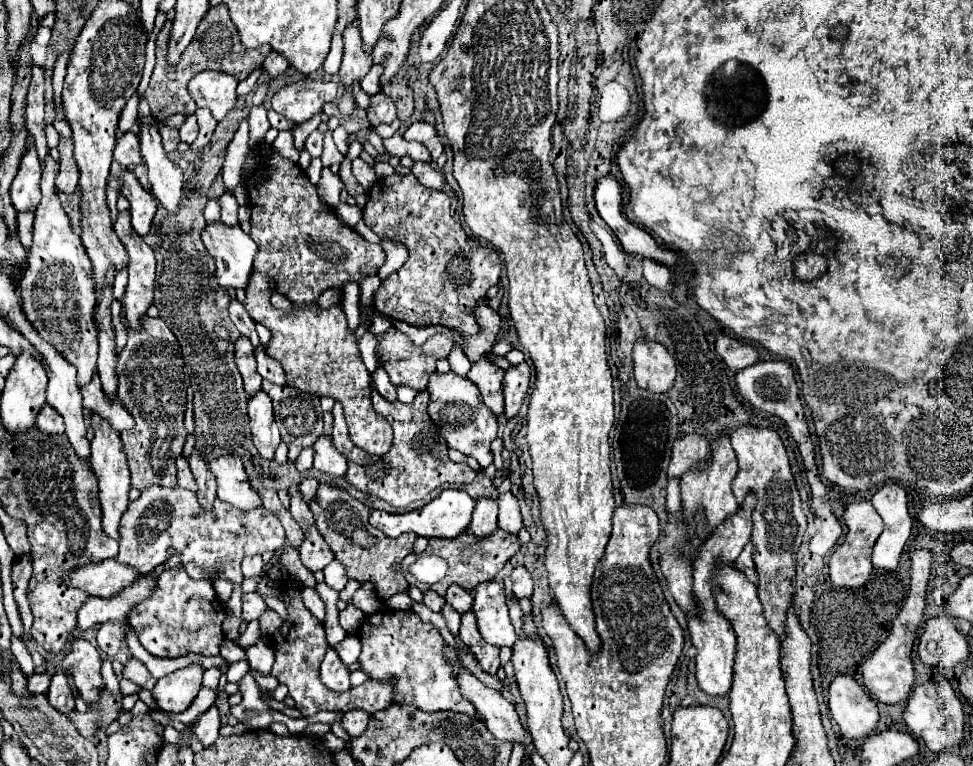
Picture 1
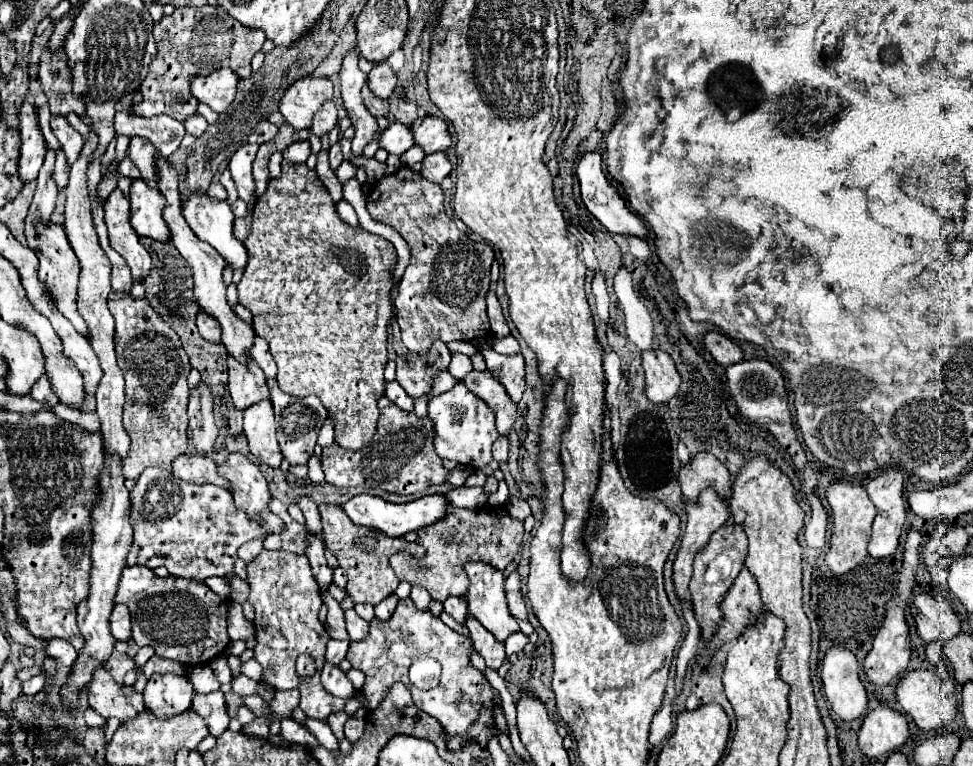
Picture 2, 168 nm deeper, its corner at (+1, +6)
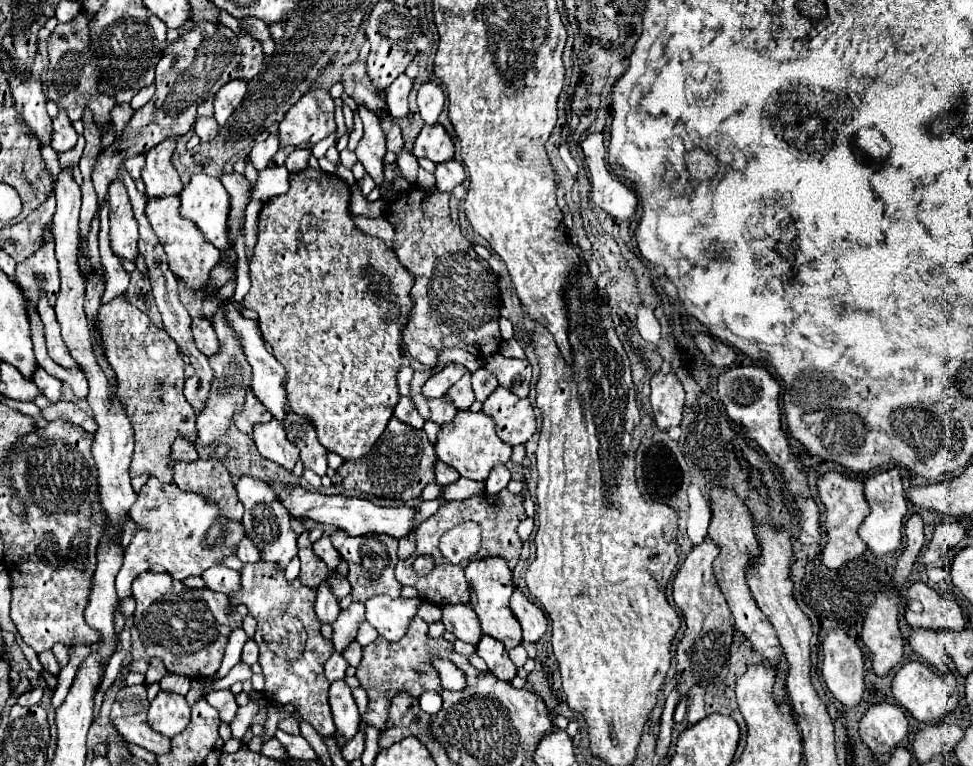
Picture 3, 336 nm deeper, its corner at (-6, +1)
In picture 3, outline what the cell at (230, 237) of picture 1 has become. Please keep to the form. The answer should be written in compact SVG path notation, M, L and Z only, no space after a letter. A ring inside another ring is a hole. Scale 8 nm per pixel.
M197 173L183 187L183 191L179 193L179 199L181 199L181 215L191 219L197 225L197 229L205 235L205 239L209 243L213 243L219 251L229 249L229 245L231 245L231 241L229 241L231 199L229 199L229 193L225 191L225 187L221 185L221 181L217 177L209 177L205 173Z

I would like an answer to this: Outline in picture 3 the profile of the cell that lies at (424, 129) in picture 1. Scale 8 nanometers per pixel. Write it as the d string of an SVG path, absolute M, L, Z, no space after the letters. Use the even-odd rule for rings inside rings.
M423 125L419 137L415 139L413 153L415 157L427 157L433 163L441 163L455 155L455 145L443 125Z

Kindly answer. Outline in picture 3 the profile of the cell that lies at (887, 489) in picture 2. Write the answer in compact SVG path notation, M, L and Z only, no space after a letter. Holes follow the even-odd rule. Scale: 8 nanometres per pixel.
M889 469L885 473L879 473L865 481L865 497L871 505L871 515L865 519L865 525L861 525L861 539L867 543L867 547L873 551L873 555L881 557L887 553L893 553L901 547L901 527L903 517L907 515L907 501L903 491L903 481L899 469Z

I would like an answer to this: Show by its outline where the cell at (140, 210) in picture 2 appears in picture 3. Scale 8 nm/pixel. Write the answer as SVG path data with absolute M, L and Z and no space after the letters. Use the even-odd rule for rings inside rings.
M147 197L145 215L167 253L171 271L177 273L193 289L201 289L209 279L211 269L219 263L221 253L209 241L205 241L201 231L197 231L197 227L193 227L189 219L183 219L179 215L179 197Z

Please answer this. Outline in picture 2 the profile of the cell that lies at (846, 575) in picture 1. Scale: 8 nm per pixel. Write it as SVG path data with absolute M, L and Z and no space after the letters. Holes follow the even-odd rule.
M834 482L828 486L826 498L832 508L832 530L830 530L830 550L824 560L834 574L846 574L848 570L862 564L868 554L866 546L870 540L870 526L872 526L876 508L870 502L864 486L860 486L860 484Z

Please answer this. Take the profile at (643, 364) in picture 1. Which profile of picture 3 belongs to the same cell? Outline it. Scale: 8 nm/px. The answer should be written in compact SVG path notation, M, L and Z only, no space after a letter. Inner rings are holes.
M657 371L651 377L651 407L657 427L669 429L671 425L679 425L683 401L685 401L683 385L673 371L669 373Z

